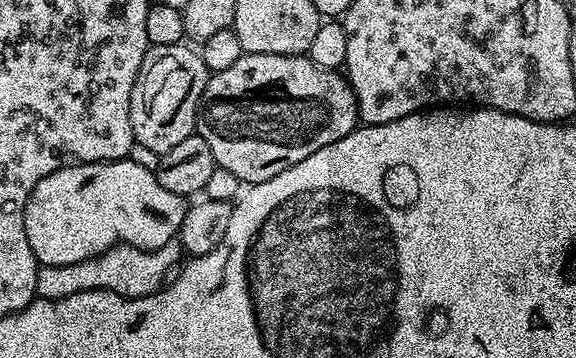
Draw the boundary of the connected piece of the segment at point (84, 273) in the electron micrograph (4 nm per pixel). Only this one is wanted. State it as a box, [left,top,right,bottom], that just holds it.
[36,243,181,301]

